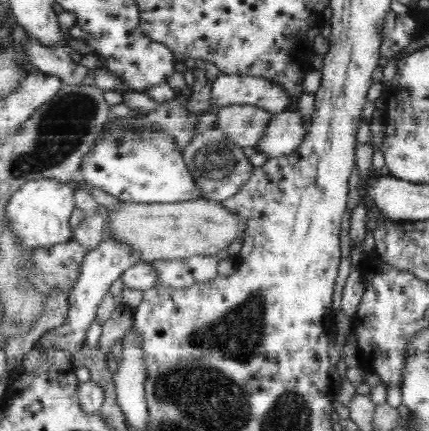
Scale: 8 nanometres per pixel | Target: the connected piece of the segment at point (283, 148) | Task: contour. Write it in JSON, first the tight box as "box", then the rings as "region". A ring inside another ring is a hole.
{"box":[255,109,305,158],"region":[[[287,109],[272,116],[267,130],[261,136],[261,142],[255,148],[269,158],[285,156],[297,150],[305,135],[301,112]]]}

